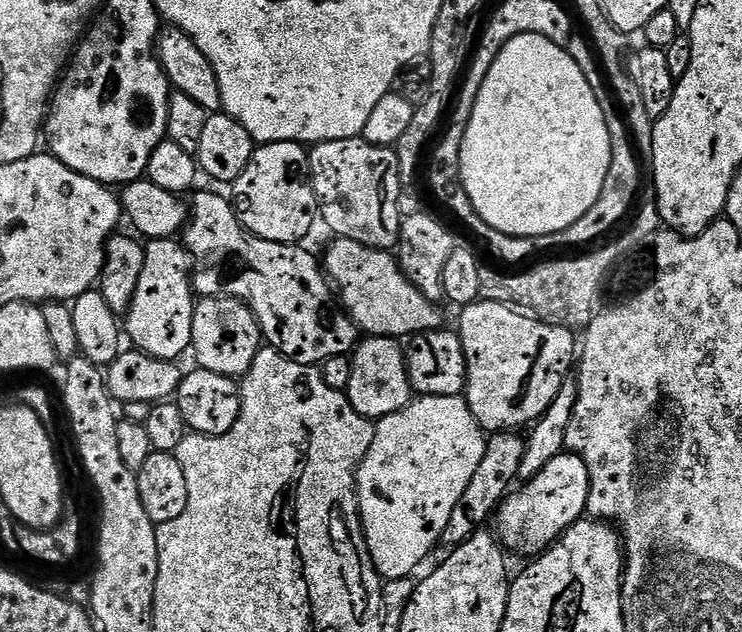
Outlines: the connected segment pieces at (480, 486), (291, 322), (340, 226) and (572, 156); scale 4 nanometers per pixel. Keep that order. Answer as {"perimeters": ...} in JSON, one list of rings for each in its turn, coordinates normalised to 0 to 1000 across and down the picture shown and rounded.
{"perimeters":[[[[689,684],[667,685],[656,698],[656,717],[651,722],[644,744],[633,756],[633,763],[629,764],[629,772],[624,777],[611,813],[606,813],[601,837],[597,840],[594,859],[604,867],[615,866],[646,840],[648,832],[654,831],[650,828],[664,818],[679,786],[686,780],[690,759],[694,761],[699,755],[704,718],[709,706],[708,695],[699,685]]],[[[267,304],[257,312],[256,347],[245,367],[245,384],[259,408],[260,464],[270,472],[301,468],[334,483],[350,511],[352,533],[398,576],[431,579],[451,563],[469,563],[482,543],[482,521],[456,479],[433,413],[427,407],[425,411],[404,386],[364,383],[330,364],[306,309]]],[[[489,218],[441,222],[419,229],[415,271],[426,302],[429,342],[460,380],[488,383],[503,396],[528,396],[539,384],[539,271],[528,234],[511,234]]],[[[698,54],[682,66],[644,142],[620,252],[620,288],[639,332],[660,359],[685,373],[744,373],[774,358],[806,320],[825,248],[809,161],[764,76],[753,76],[730,54]]]]}

